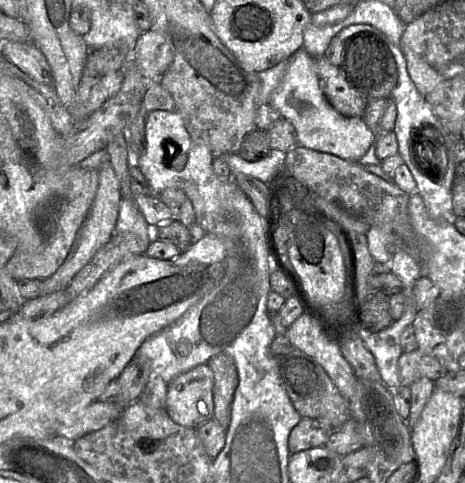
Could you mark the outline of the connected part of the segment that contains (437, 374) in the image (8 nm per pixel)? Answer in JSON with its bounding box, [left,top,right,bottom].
[398,350,448,387]

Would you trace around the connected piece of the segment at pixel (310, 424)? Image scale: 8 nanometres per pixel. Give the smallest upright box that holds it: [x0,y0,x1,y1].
[288,417,331,453]

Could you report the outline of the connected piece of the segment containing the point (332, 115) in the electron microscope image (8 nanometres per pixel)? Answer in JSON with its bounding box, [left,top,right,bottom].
[269,48,376,160]

